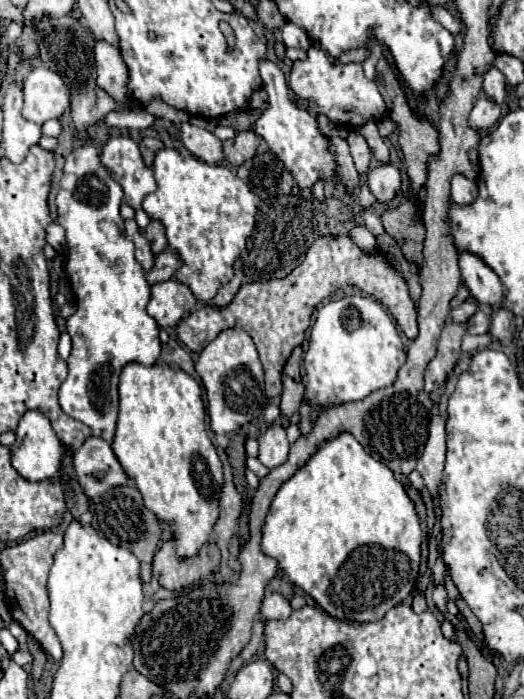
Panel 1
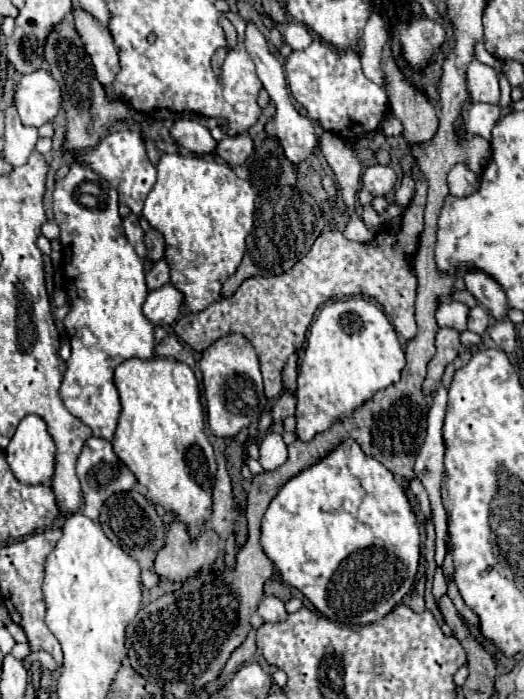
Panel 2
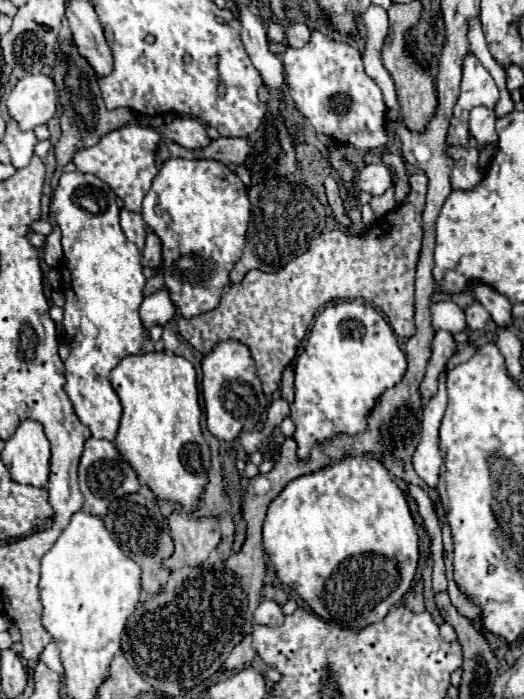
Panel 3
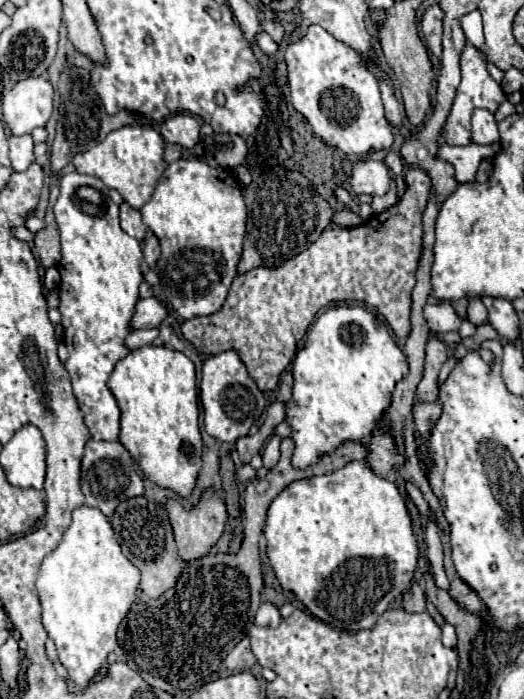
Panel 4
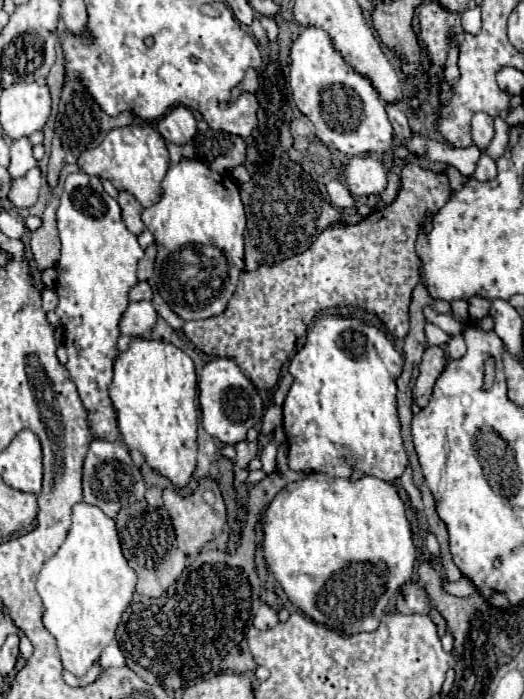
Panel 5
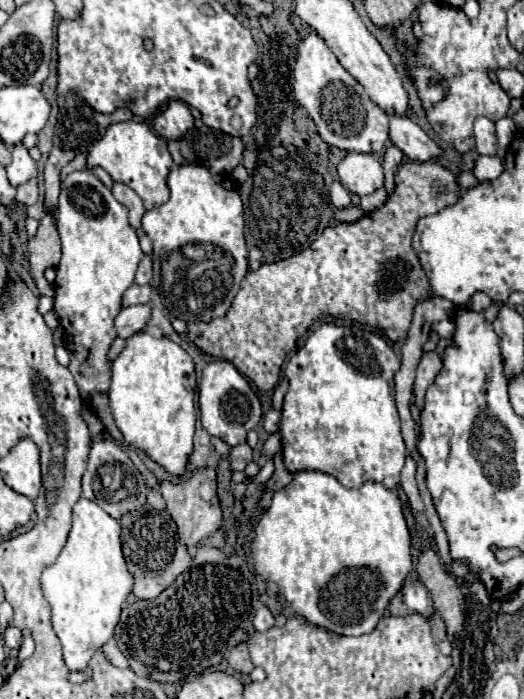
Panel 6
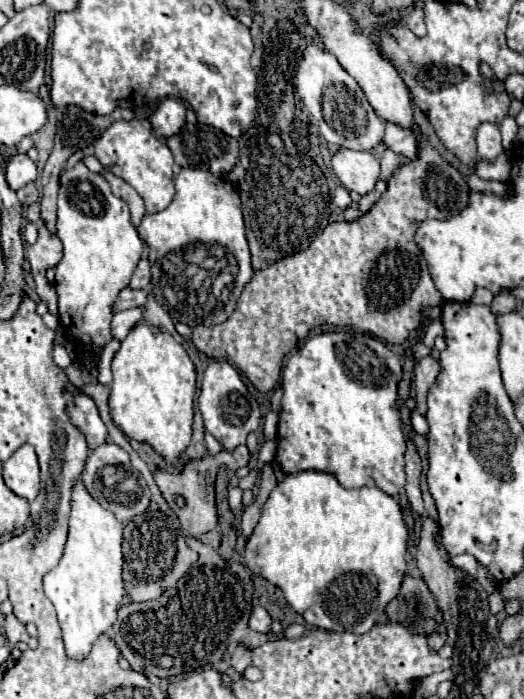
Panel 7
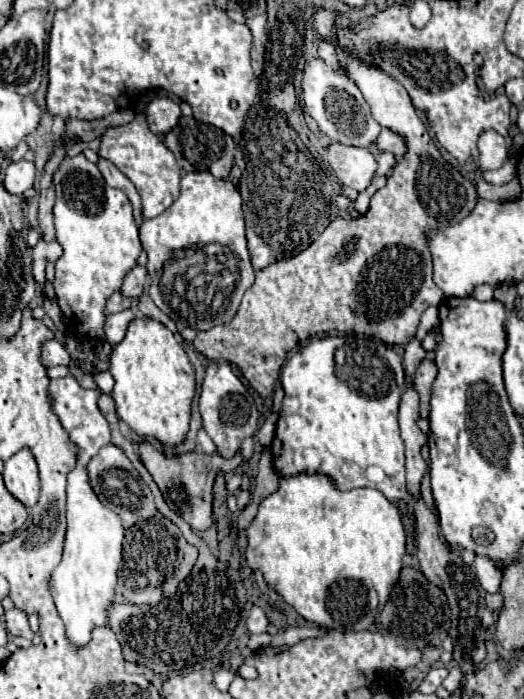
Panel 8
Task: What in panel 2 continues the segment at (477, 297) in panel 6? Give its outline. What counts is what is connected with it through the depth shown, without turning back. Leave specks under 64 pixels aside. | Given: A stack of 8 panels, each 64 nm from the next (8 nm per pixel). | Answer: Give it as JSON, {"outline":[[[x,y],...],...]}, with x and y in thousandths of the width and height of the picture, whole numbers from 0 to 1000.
{"outline":[[[920,438],[897,441],[897,446],[893,446],[893,472],[897,475],[920,478],[920,475],[927,475],[931,464],[935,464],[935,449]]]}

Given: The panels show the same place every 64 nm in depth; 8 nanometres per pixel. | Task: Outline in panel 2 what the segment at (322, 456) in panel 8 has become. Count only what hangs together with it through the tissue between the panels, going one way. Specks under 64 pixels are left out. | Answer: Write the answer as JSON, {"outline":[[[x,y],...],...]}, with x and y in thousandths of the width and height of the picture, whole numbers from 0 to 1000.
{"outline":[[[698,426],[622,435],[592,464],[588,495],[569,526],[565,624],[588,632],[649,598],[668,598],[721,558],[760,546],[771,521],[775,512],[756,472],[721,435],[706,435]]]}

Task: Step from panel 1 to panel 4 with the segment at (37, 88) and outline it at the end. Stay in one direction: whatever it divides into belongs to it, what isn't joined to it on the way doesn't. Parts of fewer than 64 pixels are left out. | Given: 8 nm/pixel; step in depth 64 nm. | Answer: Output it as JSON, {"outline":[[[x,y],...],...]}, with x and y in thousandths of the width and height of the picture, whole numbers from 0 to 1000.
{"outline":[[[53,112],[4,137],[4,172],[27,195],[88,180],[99,163],[99,120],[88,112]]]}

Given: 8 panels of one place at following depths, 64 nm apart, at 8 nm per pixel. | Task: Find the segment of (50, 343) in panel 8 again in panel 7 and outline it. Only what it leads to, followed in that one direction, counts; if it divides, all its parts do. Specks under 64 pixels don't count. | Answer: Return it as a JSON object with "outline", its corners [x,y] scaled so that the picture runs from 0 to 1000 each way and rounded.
{"outline":[[[103,495],[99,498],[99,515],[103,515],[103,521],[107,524],[115,524],[115,526],[126,526],[126,524],[134,524],[134,509],[130,509],[130,504],[126,504],[126,498],[122,495]]]}

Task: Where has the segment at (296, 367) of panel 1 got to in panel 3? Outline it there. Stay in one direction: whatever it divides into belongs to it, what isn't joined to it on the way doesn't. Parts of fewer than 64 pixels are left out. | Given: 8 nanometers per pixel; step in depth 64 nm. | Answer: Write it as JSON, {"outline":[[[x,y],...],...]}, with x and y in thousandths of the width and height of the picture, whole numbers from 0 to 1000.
{"outline":[[[550,524],[538,535],[538,546],[534,546],[534,567],[550,575],[561,572],[561,529]]]}

